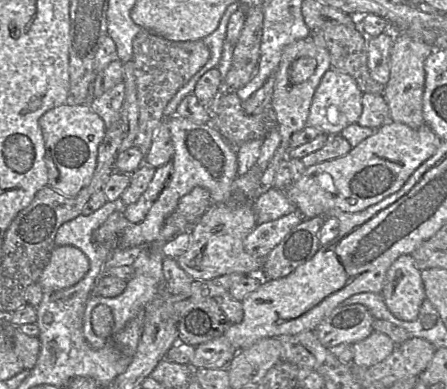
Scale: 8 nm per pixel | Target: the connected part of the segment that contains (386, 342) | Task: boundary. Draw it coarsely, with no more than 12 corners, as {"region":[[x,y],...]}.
{"region":[[373,331],[352,345],[351,364],[374,366],[396,346],[388,335]]}

